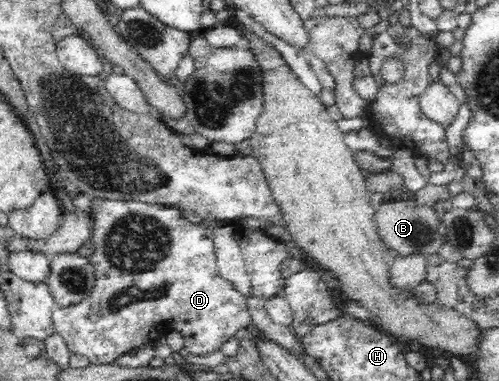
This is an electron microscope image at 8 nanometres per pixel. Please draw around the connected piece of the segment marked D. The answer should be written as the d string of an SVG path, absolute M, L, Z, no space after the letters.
M94 198L91 203L91 212L93 212L93 248L91 254L91 262L95 266L96 282L93 289L88 293L87 297L77 303L77 305L69 305L65 307L55 306L52 309L52 320L54 323L54 333L61 335L65 344L69 346L71 353L83 355L93 364L113 364L114 361L126 353L143 344L151 344L156 342L156 338L160 337L165 330L176 330L181 332L185 339L184 347L187 352L193 355L205 355L219 350L221 345L225 344L229 339L234 337L234 333L251 325L252 317L248 312L248 305L245 297L241 296L235 288L219 276L216 251L214 247L215 235L214 231L209 229L205 223L189 223L187 219L181 216L181 210L172 206L149 204L143 201L116 201Z

